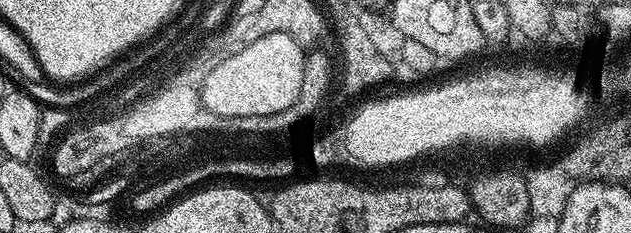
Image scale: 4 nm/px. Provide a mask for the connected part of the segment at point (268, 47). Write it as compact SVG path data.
M268 33L243 49L230 63L221 63L210 75L210 83L202 90L202 103L212 113L254 121L259 117L277 117L282 109L292 106L304 79L306 55L303 44L288 33Z

